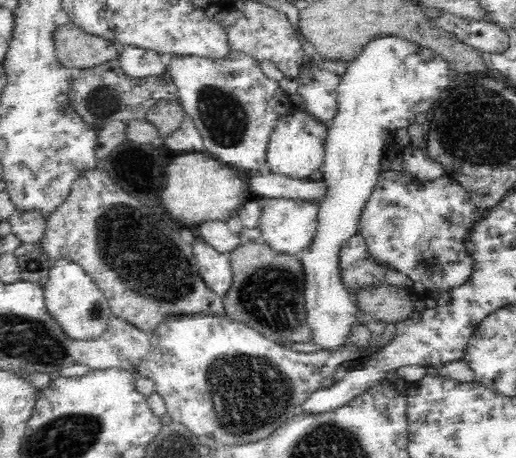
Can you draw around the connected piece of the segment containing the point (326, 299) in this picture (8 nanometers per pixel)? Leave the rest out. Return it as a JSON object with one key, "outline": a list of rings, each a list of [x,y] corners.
{"outline":[[[383,36],[367,44],[365,52],[355,60],[355,63],[347,67],[347,72],[341,76],[342,80],[338,87],[339,111],[327,127],[328,136],[324,146],[323,162],[320,166],[323,172],[321,178],[324,189],[320,198],[318,223],[313,238],[303,250],[301,258],[305,271],[307,321],[313,329],[312,341],[317,345],[320,344],[321,349],[335,348],[335,346],[345,344],[345,338],[352,324],[359,319],[359,309],[352,298],[353,292],[347,289],[343,281],[339,254],[343,243],[359,231],[359,222],[375,190],[382,169],[383,156],[386,152],[383,147],[392,145],[395,132],[399,128],[407,128],[415,121],[415,116],[421,113],[421,110],[429,108],[439,98],[439,94],[442,95],[445,86],[451,82],[454,72],[449,69],[447,62],[435,55],[433,51],[421,48],[417,43],[393,36]]]}

